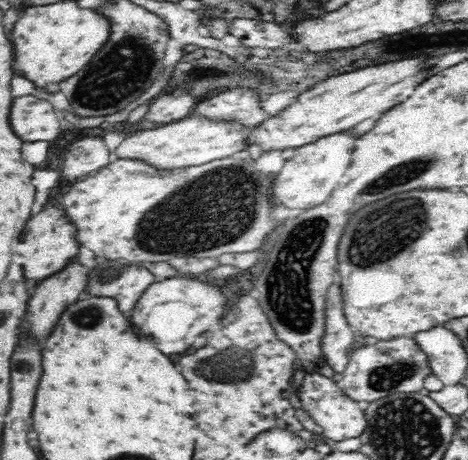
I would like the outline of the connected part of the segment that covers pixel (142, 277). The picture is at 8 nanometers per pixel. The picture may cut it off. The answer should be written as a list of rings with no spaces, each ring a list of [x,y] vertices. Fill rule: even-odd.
[[[104,258],[103,260],[98,259],[98,263],[94,266],[93,272],[89,276],[87,290],[91,295],[115,297],[119,302],[119,308],[125,312],[125,310],[133,308],[137,304],[137,300],[141,298],[141,294],[145,292],[145,288],[157,280],[159,278],[153,275],[151,269],[147,269],[143,263],[129,263],[121,259],[111,260]]]

